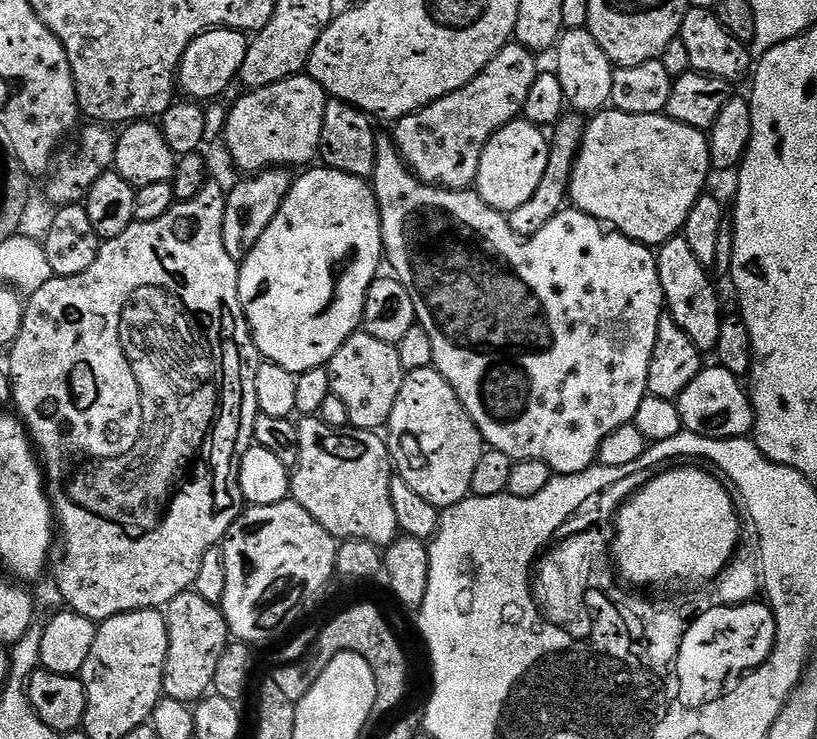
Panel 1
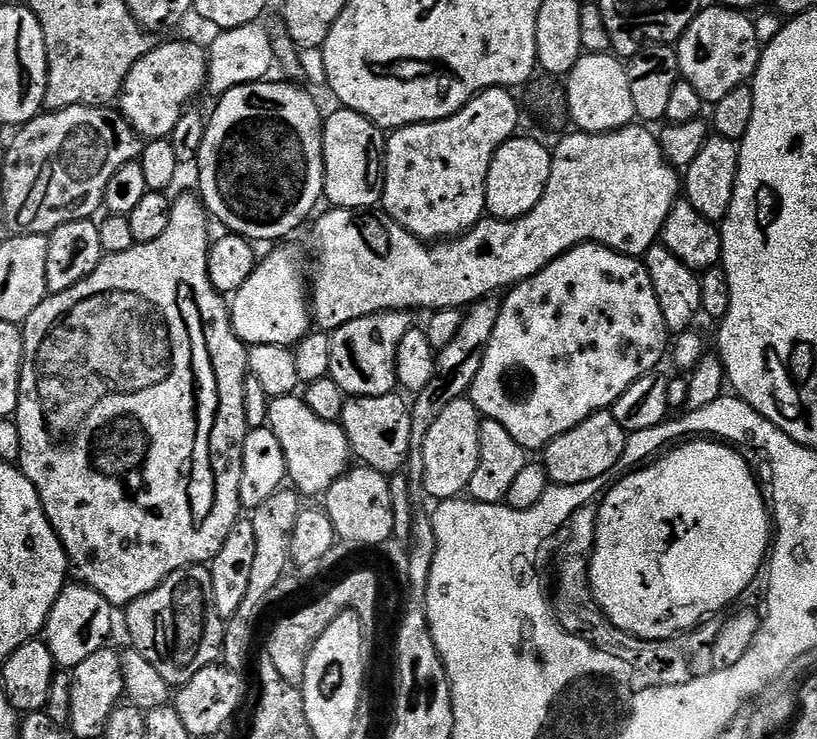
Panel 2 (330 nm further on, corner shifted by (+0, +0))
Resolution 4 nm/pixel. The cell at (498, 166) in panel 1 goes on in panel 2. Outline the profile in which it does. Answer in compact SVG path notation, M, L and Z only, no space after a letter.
M523 134L506 141L494 154L486 174L487 215L497 220L517 220L534 210L538 198L542 198L542 190L546 190L546 182L550 182L551 165L552 152L546 145L527 140Z

